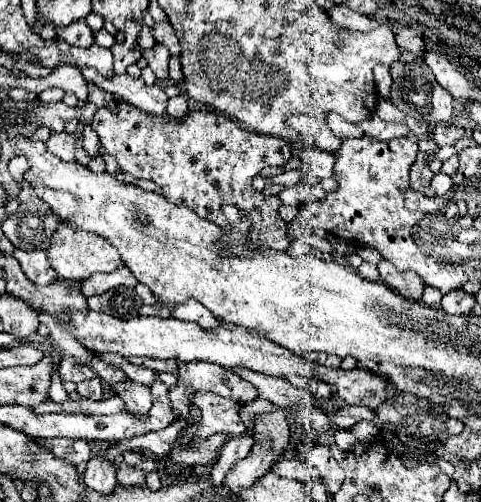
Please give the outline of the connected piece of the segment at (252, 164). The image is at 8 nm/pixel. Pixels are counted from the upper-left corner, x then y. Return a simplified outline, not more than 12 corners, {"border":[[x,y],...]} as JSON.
{"border":[[125,101],[99,109],[99,155],[169,203],[251,221],[253,249],[287,251],[281,199],[253,177],[285,139],[191,111],[183,125]]}

